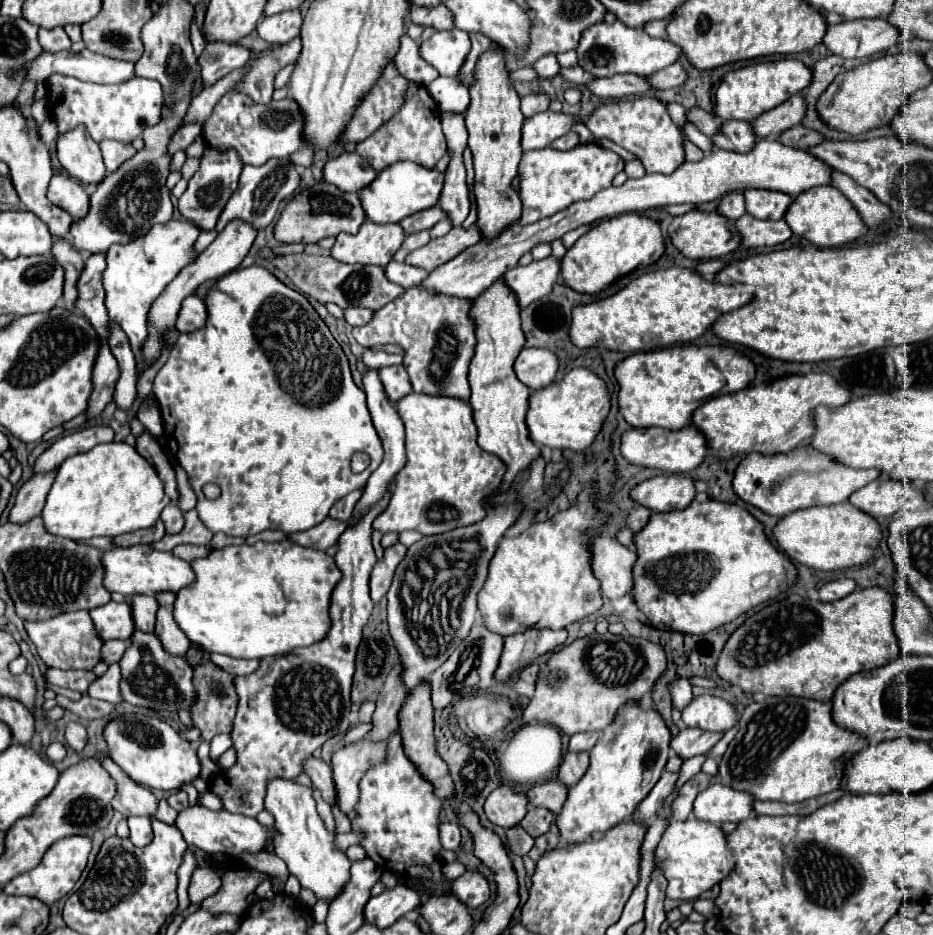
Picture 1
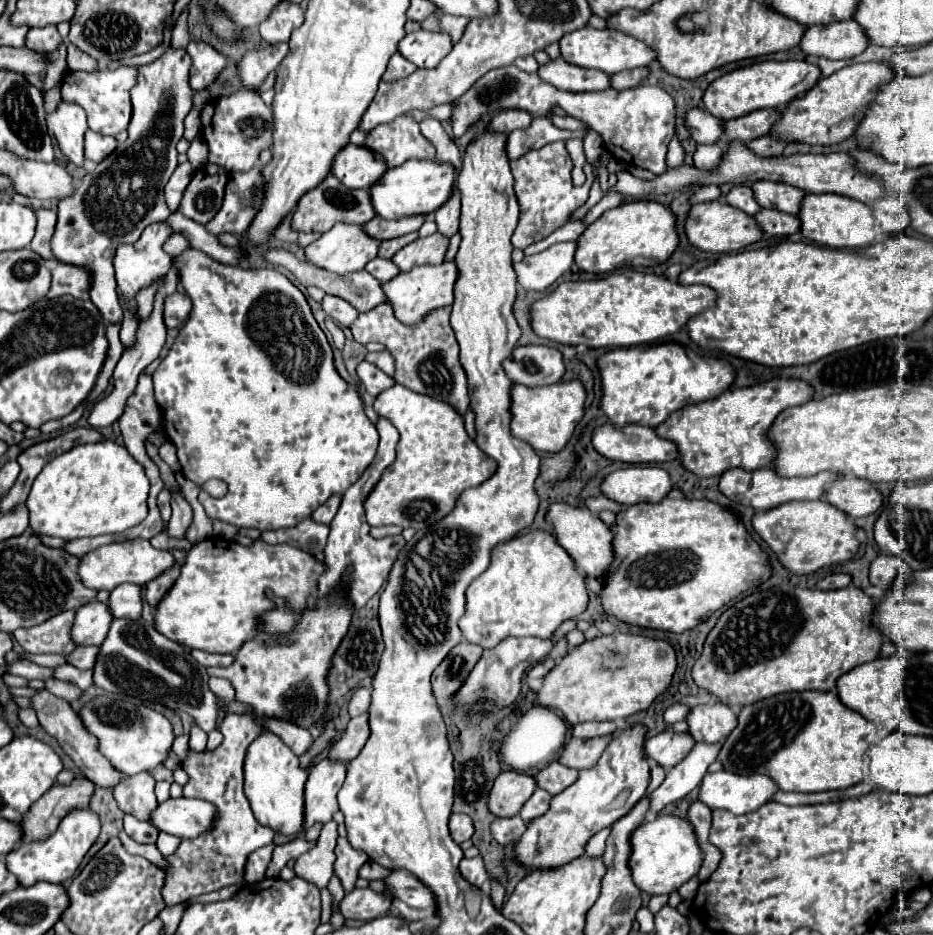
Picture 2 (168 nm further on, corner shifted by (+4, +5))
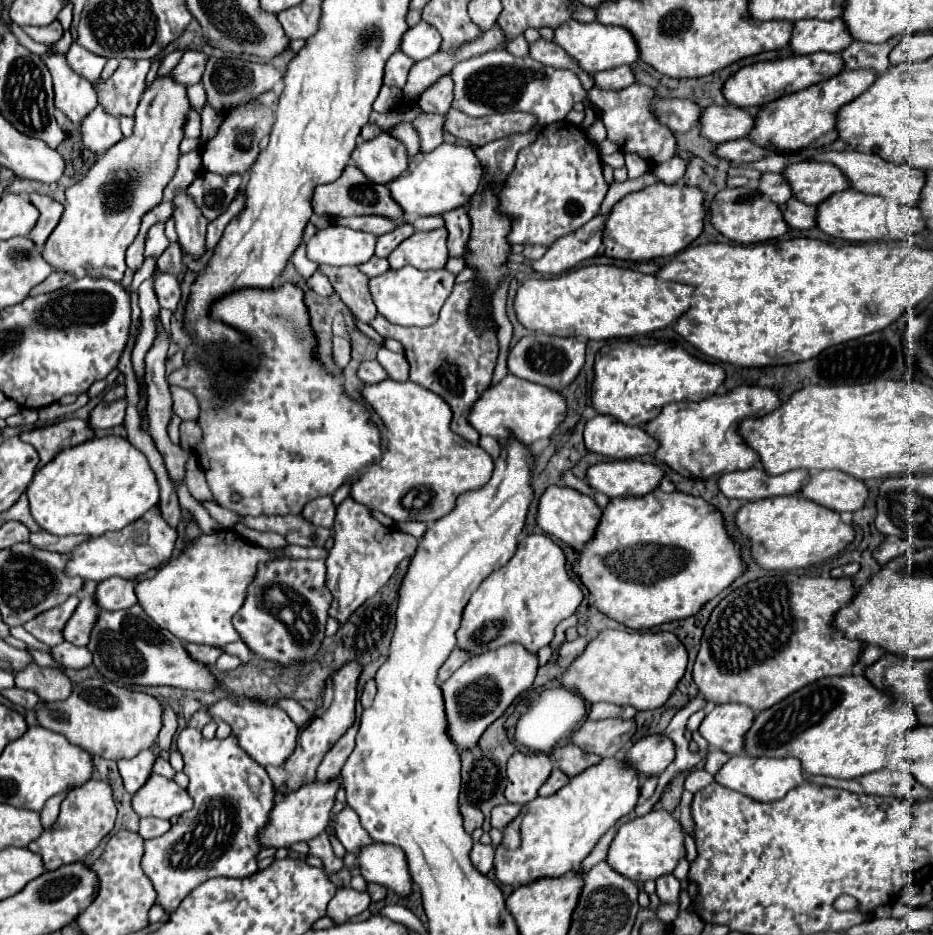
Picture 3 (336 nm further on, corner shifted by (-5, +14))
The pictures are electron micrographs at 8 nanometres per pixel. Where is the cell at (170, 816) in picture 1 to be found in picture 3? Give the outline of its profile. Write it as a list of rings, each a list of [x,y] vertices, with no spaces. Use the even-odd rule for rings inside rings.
[[[162,758],[156,760],[156,764],[154,764],[154,772],[160,774],[160,776],[164,776],[164,778],[170,778],[170,780],[176,776],[176,770],[174,770],[166,760],[162,760]]]

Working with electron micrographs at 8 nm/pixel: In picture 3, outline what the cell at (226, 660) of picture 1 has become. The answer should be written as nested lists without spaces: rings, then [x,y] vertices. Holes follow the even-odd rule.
[[[186,644],[186,650],[190,652],[192,658],[196,658],[198,662],[204,662],[204,664],[214,664],[220,654],[224,652],[222,648],[214,648],[214,646],[206,646],[206,644]]]

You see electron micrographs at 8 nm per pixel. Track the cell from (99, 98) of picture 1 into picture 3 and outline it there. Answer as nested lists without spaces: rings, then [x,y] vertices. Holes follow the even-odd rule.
[[[122,58],[110,78],[98,78],[98,82],[94,82],[94,90],[98,94],[98,104],[104,108],[104,112],[116,118],[132,118],[140,96],[146,90],[148,70],[150,60]]]

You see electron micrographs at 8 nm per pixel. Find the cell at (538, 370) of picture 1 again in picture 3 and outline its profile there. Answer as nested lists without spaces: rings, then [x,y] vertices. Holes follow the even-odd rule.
[[[530,334],[524,336],[508,356],[508,370],[524,380],[544,384],[552,390],[564,390],[568,384],[574,382],[578,372],[584,366],[584,350],[586,344],[578,342],[576,338],[560,338],[560,336],[548,336],[548,334]]]

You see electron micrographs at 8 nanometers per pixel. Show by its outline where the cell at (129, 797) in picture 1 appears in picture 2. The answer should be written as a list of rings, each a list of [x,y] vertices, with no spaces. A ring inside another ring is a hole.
[[[41,689],[37,691],[33,697],[31,697],[31,707],[35,709],[37,713],[37,719],[39,719],[39,725],[49,733],[53,735],[59,745],[63,747],[63,751],[75,761],[75,765],[83,771],[83,775],[87,775],[89,781],[93,781],[95,785],[103,785],[103,787],[113,787],[115,781],[123,779],[121,773],[115,773],[115,769],[111,769],[111,763],[97,751],[97,741],[91,739],[91,735],[83,729],[83,723],[79,721],[79,715],[71,709],[71,705],[61,699],[61,697],[55,697],[53,693],[47,693],[47,689]]]

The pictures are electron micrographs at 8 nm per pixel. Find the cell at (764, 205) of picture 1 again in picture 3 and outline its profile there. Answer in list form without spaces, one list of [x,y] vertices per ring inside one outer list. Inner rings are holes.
[[[798,162],[780,172],[792,184],[792,196],[804,204],[818,206],[828,196],[850,188],[848,180],[832,164]]]

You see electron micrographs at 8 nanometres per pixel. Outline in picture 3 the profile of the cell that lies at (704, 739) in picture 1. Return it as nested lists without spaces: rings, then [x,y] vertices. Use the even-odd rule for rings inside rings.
[[[650,734],[632,746],[632,750],[626,754],[626,762],[638,770],[640,776],[658,776],[672,762],[672,756],[676,756],[672,740],[668,740],[664,734]]]

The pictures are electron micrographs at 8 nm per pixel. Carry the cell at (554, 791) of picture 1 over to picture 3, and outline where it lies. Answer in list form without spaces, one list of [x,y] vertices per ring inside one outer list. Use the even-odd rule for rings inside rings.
[[[566,744],[566,746],[558,746],[552,750],[550,754],[552,762],[566,774],[566,776],[576,776],[580,774],[582,770],[590,768],[592,764],[600,762],[600,756],[596,754],[588,754],[588,752],[582,752],[578,746],[574,744]]]

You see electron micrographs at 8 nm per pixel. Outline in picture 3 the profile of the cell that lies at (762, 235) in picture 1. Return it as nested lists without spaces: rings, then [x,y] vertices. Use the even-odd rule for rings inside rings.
[[[796,198],[780,204],[784,220],[792,228],[812,228],[816,224],[816,206],[808,206]]]

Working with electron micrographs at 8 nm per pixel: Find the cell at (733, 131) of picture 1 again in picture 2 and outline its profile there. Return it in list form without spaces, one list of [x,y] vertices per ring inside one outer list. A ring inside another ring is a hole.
[[[689,109],[685,113],[685,127],[689,131],[689,137],[701,145],[701,143],[717,143],[723,135],[721,119],[713,117],[705,109]]]

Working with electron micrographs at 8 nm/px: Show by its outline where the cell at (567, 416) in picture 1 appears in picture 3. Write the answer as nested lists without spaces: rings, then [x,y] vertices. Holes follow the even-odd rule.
[[[506,374],[496,386],[482,392],[478,402],[474,404],[468,422],[480,432],[494,438],[506,438],[510,432],[526,442],[534,444],[536,440],[548,440],[554,430],[564,422],[564,416],[568,412],[566,400],[560,392],[552,392],[550,388],[544,388],[542,384],[534,384],[522,378],[516,378],[512,374]]]

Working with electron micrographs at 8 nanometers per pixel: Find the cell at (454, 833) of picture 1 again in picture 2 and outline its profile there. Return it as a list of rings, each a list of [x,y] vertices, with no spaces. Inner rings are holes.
[[[453,813],[449,819],[449,829],[451,829],[451,837],[455,843],[463,843],[467,839],[473,837],[473,821],[469,815],[465,813]]]

